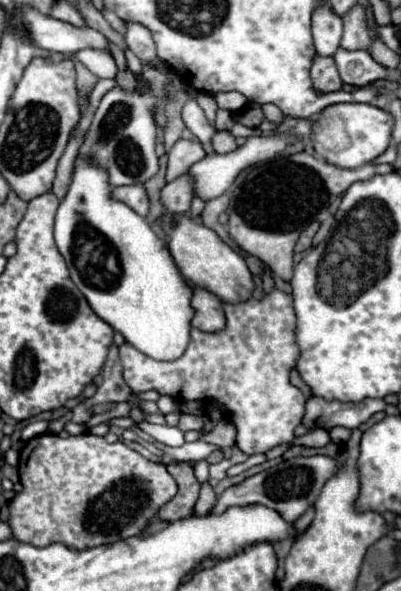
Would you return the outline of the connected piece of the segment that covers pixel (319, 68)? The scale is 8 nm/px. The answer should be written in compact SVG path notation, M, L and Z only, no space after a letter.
M319 54L315 56L311 66L311 82L319 94L329 94L343 88L343 80L331 56L319 56Z

